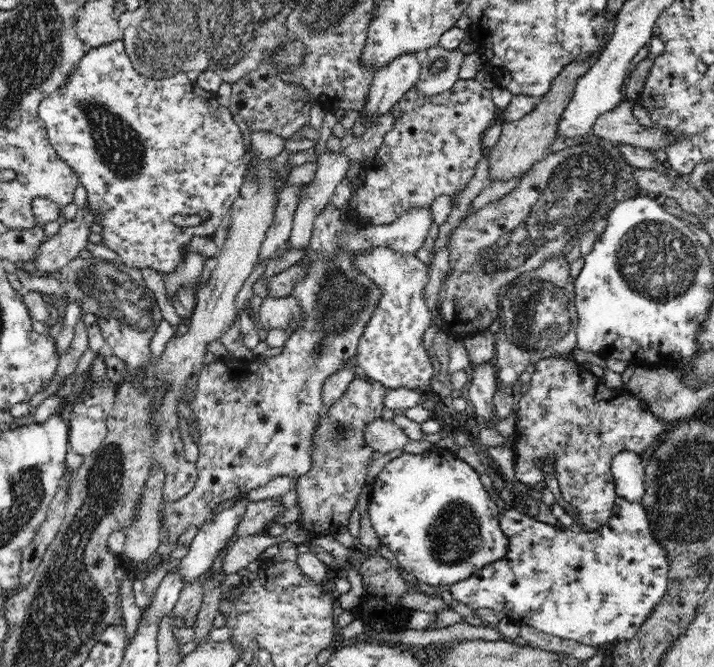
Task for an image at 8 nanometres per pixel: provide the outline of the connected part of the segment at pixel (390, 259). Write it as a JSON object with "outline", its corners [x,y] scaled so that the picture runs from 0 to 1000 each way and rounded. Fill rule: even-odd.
{"outline":[[[521,369],[513,372],[510,378],[496,378],[490,387],[490,397],[499,409],[507,409],[518,415],[535,436],[535,444],[510,492],[504,501],[501,519],[499,522],[497,540],[504,553],[525,573],[535,576],[542,585],[571,582],[588,588],[599,586],[613,576],[608,565],[608,540],[605,535],[605,519],[595,520],[592,504],[595,498],[608,487],[605,466],[599,463],[599,456],[594,447],[594,436],[602,423],[602,400],[591,390],[585,388],[583,378],[580,381],[560,381],[545,369]]]}

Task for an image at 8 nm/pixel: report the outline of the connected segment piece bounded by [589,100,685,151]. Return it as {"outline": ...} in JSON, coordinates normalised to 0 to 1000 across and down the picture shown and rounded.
{"outline":[[[871,151],[860,165],[839,174],[825,205],[849,207],[873,217],[892,219],[912,226],[933,225],[941,214],[959,208],[959,198],[934,195],[917,186],[899,187],[885,169],[885,151]]]}

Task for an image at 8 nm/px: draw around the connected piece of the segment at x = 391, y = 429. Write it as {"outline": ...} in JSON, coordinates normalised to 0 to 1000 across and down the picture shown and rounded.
{"outline":[[[529,630],[513,640],[513,664],[528,681],[543,681],[552,675],[566,673],[576,661],[552,633]]]}

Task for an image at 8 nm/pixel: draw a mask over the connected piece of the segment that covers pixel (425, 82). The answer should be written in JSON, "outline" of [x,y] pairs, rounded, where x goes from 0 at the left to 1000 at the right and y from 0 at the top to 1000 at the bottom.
{"outline":[[[602,72],[585,82],[590,109],[581,130],[594,144],[630,135],[643,118],[643,105],[653,81],[641,75]]]}

